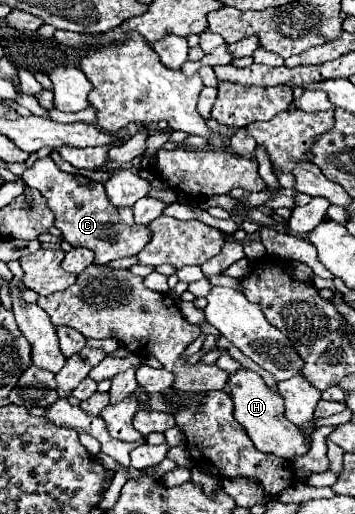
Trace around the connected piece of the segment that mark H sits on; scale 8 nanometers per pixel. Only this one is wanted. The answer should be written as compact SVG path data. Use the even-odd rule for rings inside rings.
M239 368L239 372L231 374L227 380L227 392L233 398L233 416L245 428L249 438L253 440L255 448L261 452L271 452L279 458L293 460L299 454L305 454L309 448L303 440L303 434L283 416L283 396L269 388L265 380L251 370Z

